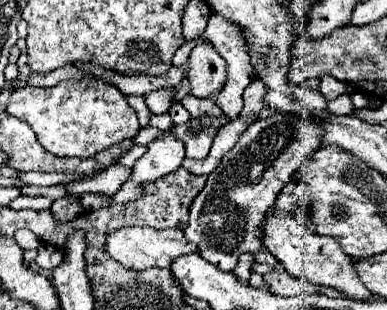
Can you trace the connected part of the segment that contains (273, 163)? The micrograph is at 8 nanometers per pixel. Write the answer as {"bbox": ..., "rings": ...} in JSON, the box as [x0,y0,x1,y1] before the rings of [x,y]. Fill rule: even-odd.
{"bbox":[184,109,332,271],"rings":[[[328,109],[322,113],[314,113],[312,117],[306,117],[302,113],[298,115],[274,113],[266,119],[258,119],[242,133],[238,143],[220,159],[218,167],[208,175],[206,187],[200,191],[200,195],[190,205],[190,221],[188,221],[188,227],[184,229],[184,237],[198,247],[198,253],[206,261],[210,261],[222,271],[234,271],[240,255],[262,249],[262,243],[256,235],[258,223],[264,219],[264,213],[274,205],[278,193],[290,181],[292,173],[298,167],[302,167],[304,159],[310,157],[318,149],[326,129],[332,125],[330,117],[332,113]]]}

